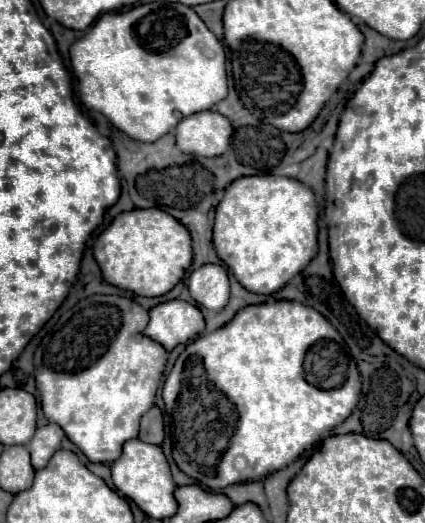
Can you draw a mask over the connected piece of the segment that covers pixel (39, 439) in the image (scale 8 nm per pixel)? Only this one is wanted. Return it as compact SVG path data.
M47 424L37 428L33 440L27 444L31 452L31 464L35 470L45 468L45 464L51 460L51 456L59 450L61 440L63 440L63 430L57 424Z

